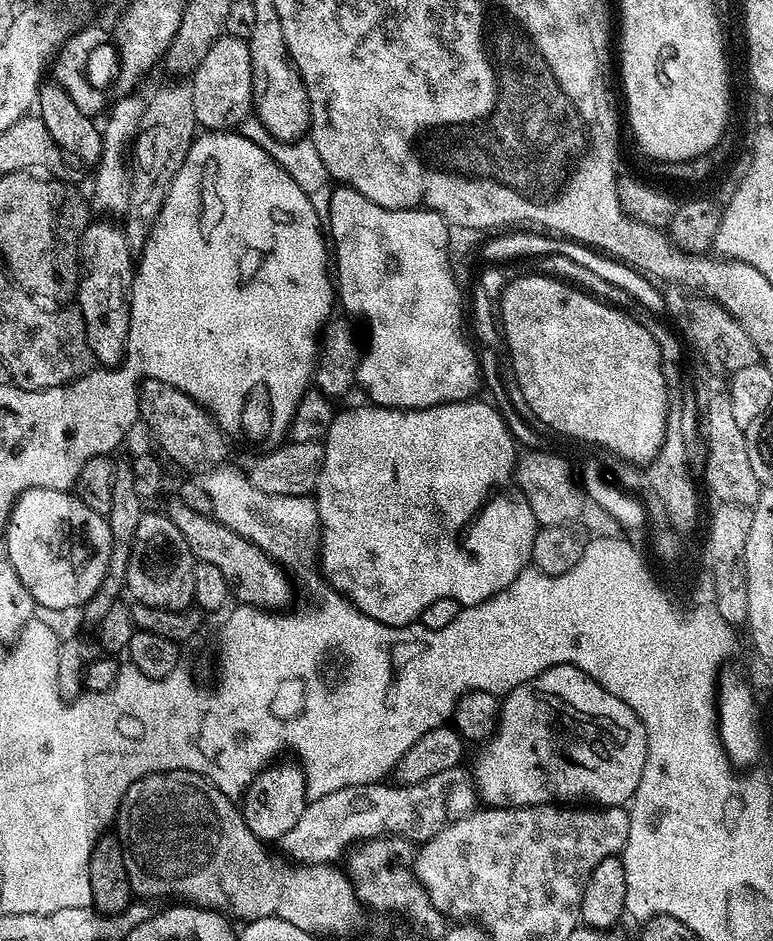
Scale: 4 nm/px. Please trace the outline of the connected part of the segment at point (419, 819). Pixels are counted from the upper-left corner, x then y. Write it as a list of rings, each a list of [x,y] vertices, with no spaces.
[[[464,766],[442,770],[416,784],[352,784],[331,791],[323,798],[307,801],[293,829],[280,841],[289,859],[304,864],[333,863],[354,845],[383,836],[406,836],[416,844],[433,837],[450,820],[467,816],[478,804],[471,771]]]

